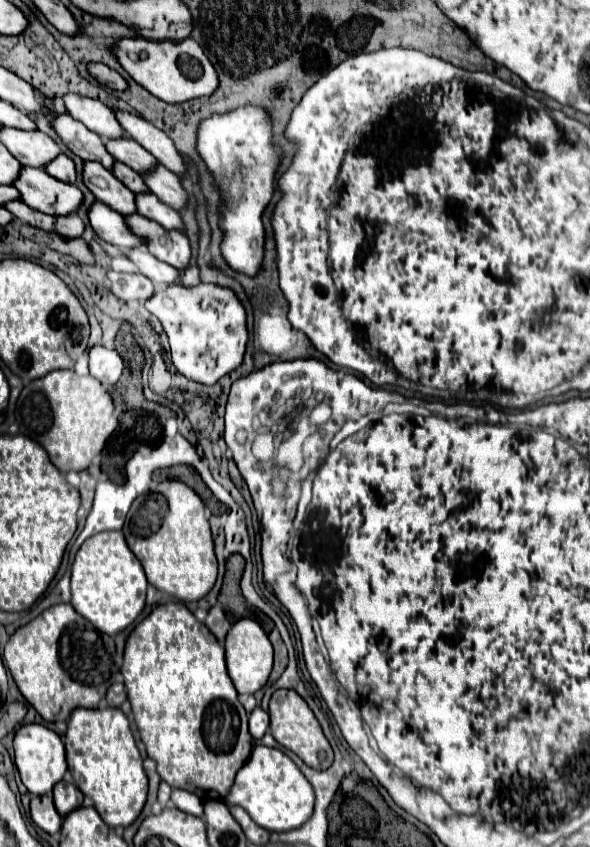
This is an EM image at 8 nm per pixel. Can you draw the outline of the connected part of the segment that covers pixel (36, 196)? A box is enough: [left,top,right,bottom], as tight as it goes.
[14,166,84,216]

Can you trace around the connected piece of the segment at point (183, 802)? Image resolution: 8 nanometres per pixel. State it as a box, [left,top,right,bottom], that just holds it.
[172,790,204,816]

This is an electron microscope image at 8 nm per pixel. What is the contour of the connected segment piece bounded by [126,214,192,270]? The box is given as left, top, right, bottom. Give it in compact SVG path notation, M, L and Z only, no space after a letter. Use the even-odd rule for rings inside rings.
M132 214L126 216L128 226L132 226L134 234L140 234L144 238L148 238L148 250L162 262L178 268L178 270L186 270L190 264L190 242L184 234L180 234L178 230L164 230L160 224L140 216L140 214Z

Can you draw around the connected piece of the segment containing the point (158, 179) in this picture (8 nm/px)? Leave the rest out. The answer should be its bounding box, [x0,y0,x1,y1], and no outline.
[146,164,188,210]

